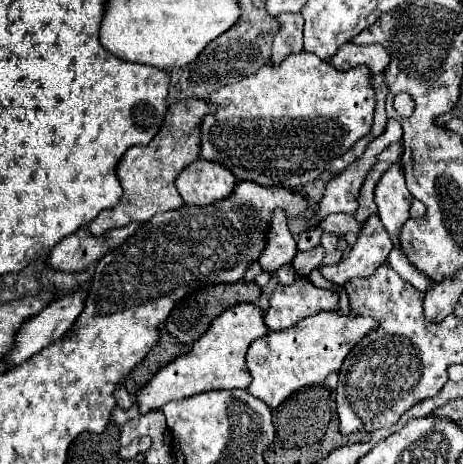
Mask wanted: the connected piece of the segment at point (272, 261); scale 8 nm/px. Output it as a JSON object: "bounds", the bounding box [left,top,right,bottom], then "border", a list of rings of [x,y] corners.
{"bounds":[259,211,297,273],"border":[[[275,211],[267,239],[269,239],[267,249],[259,259],[263,271],[273,273],[285,265],[291,265],[291,261],[297,253],[297,243],[293,239],[293,235],[287,227],[287,221],[285,221],[285,215],[281,211]]]}

